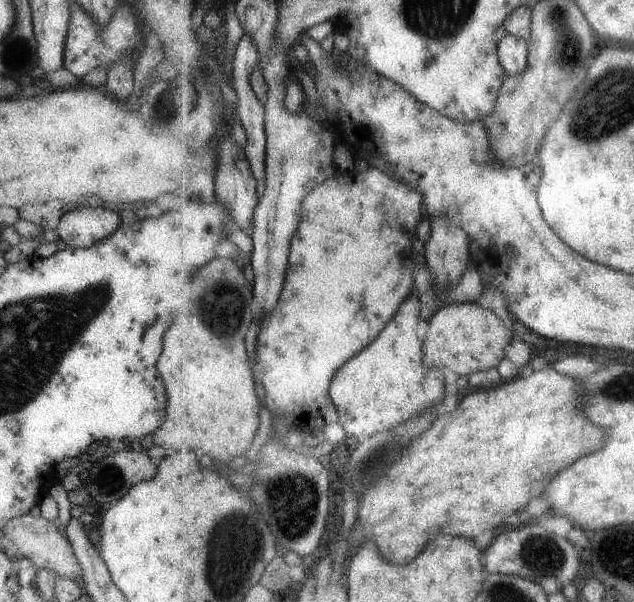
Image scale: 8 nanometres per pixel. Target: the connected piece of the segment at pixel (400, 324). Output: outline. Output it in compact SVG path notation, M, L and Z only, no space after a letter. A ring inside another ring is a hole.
M415 287L409 292L408 299L400 305L399 312L388 323L383 332L377 336L371 345L359 353L357 357L352 357L336 376L332 379L330 396L338 409L340 420L338 423L342 426L353 443L358 442L351 437L371 437L379 431L387 431L397 427L399 423L407 421L412 417L420 416L425 411L433 411L435 405L445 405L449 407L451 399L445 394L445 375L441 368L431 369L425 362L424 342L419 339L417 329L419 329L419 320L422 319L422 307Z

